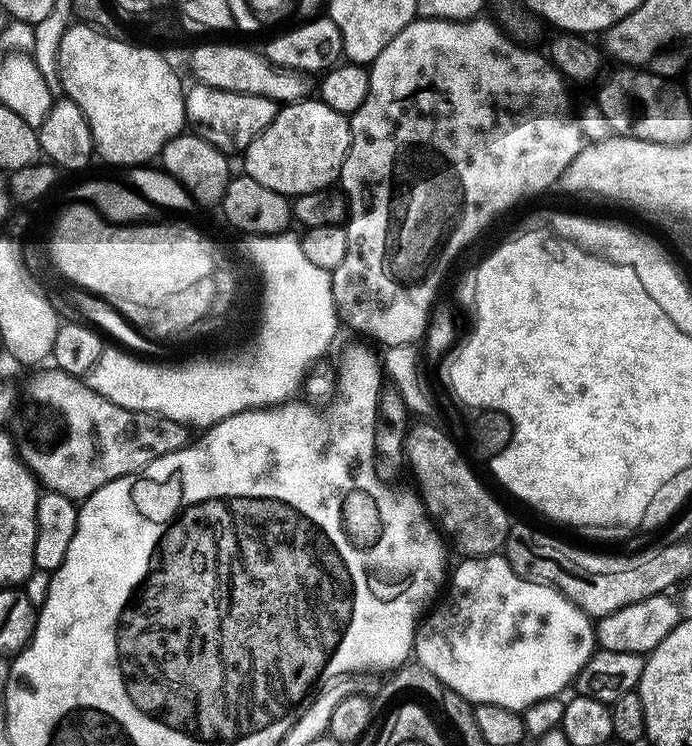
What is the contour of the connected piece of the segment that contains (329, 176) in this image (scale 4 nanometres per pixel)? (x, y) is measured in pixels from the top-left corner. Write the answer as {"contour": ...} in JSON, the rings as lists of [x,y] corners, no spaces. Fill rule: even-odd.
{"contour":[[[305,98],[297,104],[285,104],[273,116],[270,126],[243,153],[243,171],[255,178],[262,186],[284,196],[295,198],[308,192],[319,192],[327,189],[327,184],[335,185],[340,175],[340,168],[348,153],[352,141],[352,129],[349,117],[338,110],[330,110],[319,98]]]}

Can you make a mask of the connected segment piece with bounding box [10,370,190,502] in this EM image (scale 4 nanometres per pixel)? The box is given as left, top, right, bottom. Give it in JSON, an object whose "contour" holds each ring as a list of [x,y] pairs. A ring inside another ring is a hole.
{"contour":[[[36,370],[32,377],[21,386],[20,392],[18,388],[18,395],[14,400],[14,411],[10,416],[10,435],[14,441],[14,447],[24,462],[25,468],[32,473],[33,477],[47,491],[57,492],[66,498],[83,502],[89,496],[93,496],[102,486],[106,486],[112,480],[117,480],[123,476],[128,476],[131,472],[140,472],[150,462],[154,462],[158,458],[162,458],[166,454],[170,454],[174,450],[183,448],[185,444],[189,443],[190,435],[188,436],[189,429],[185,425],[174,422],[165,416],[159,416],[153,412],[135,412],[134,410],[126,410],[122,406],[118,406],[114,402],[110,402],[102,394],[98,394],[89,386],[81,377],[71,376],[68,372],[61,372],[59,370],[51,370],[52,372],[40,372],[44,370]]]}

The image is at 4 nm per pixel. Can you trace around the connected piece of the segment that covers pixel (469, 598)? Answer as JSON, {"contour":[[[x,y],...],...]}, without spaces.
{"contour":[[[493,554],[490,556],[470,556],[459,561],[461,564],[456,569],[453,567],[450,572],[450,583],[443,593],[442,599],[423,617],[422,623],[416,629],[416,643],[414,645],[414,656],[419,664],[426,670],[434,674],[440,680],[445,689],[456,691],[462,698],[477,704],[497,704],[503,708],[508,708],[512,712],[523,713],[525,708],[529,708],[534,702],[544,700],[547,696],[560,696],[563,688],[573,683],[577,673],[586,664],[597,647],[594,635],[594,624],[589,616],[575,608],[563,594],[545,584],[530,582],[522,578],[504,559],[503,555]]]}

